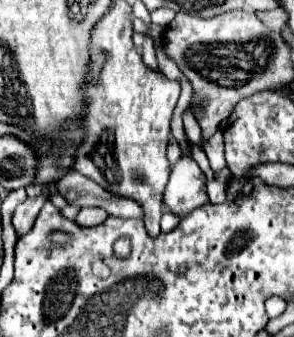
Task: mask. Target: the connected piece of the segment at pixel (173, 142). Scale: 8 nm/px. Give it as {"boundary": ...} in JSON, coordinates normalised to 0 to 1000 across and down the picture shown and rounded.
{"boundary":[[[582,409],[568,436],[568,469],[578,481],[578,501],[595,490],[595,481],[602,481],[616,466],[616,442],[612,427],[595,409]]]}

